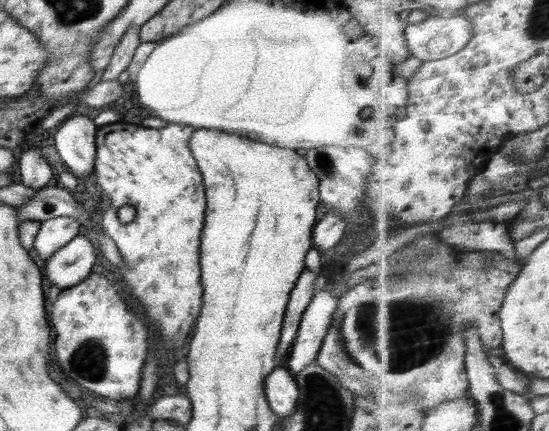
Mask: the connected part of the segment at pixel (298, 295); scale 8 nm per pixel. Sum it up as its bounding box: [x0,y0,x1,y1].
[275,269,317,363]

